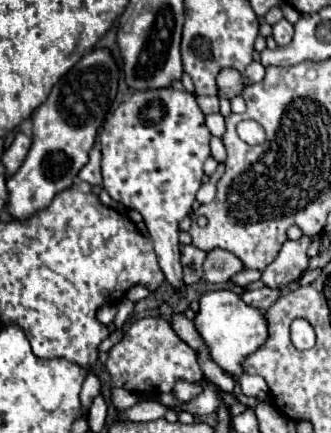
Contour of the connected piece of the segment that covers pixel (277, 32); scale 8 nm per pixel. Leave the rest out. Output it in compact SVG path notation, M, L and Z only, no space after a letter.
M285 18L281 22L277 22L273 26L273 38L275 38L277 46L287 46L287 42L291 42L291 38L293 38L293 24L289 24Z

